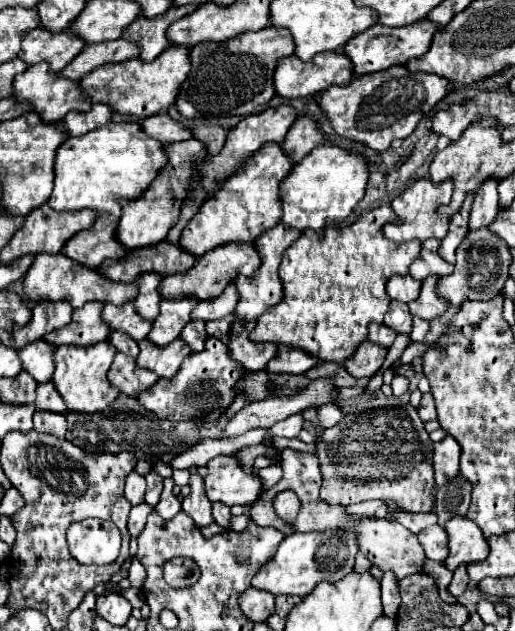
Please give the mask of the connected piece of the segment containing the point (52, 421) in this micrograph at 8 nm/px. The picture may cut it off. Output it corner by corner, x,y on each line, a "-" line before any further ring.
35,412
33,424
35,424
37,432
51,434
51,436
57,436
57,438
65,438
65,432
67,432
65,414
59,414
59,412

